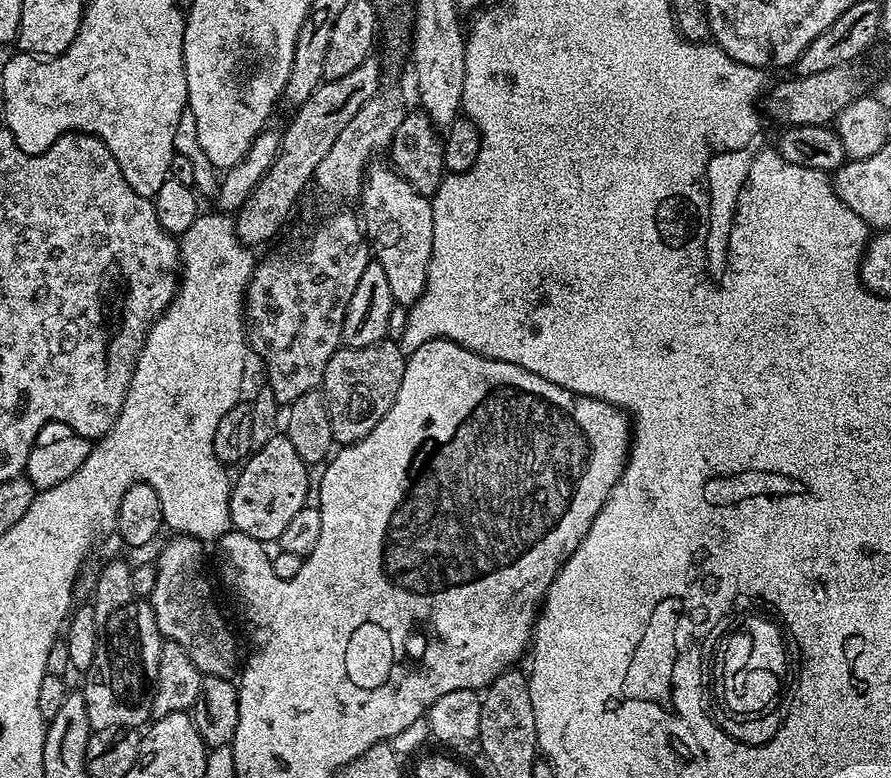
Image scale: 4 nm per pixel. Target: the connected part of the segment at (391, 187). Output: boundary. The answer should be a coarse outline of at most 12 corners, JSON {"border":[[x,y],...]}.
{"border":[[368,165],[358,212],[393,305],[422,298],[431,199]]}

